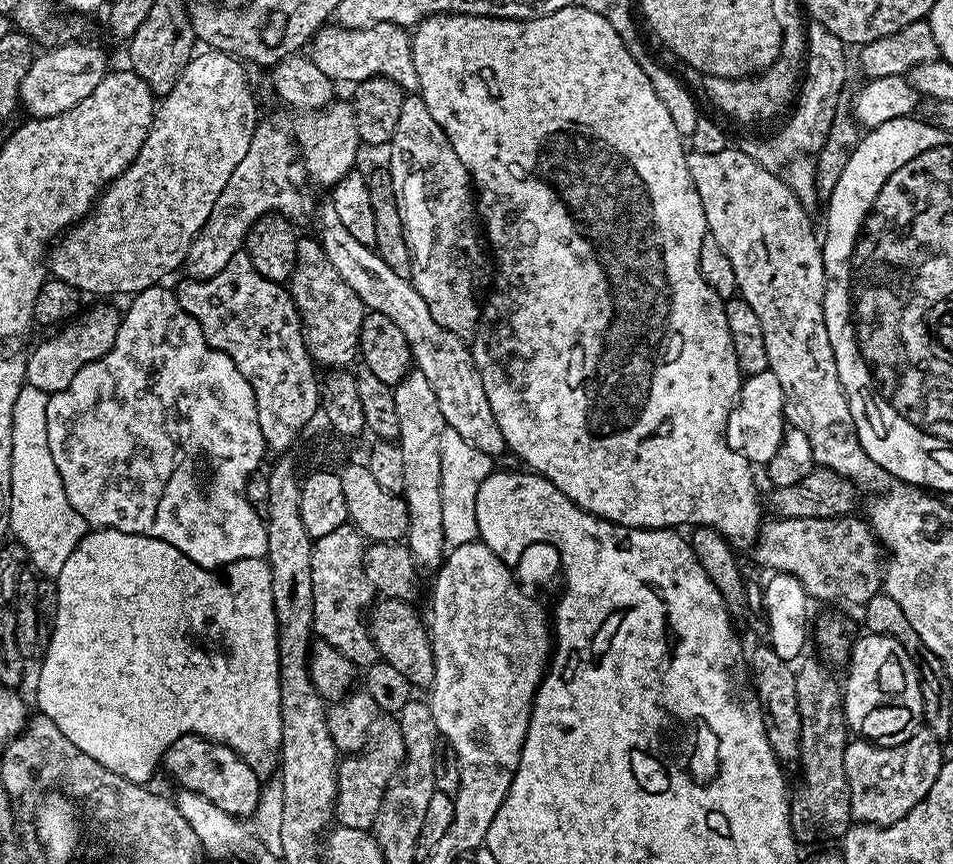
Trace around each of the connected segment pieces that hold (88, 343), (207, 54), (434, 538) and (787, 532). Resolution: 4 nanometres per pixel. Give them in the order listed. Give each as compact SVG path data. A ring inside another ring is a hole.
M96 302L93 308L85 307L71 322L53 336L48 336L32 353L27 353L25 381L30 386L46 393L61 392L74 382L74 374L82 370L90 362L102 358L114 346L114 338L118 338L118 330L122 319L121 309L111 308L111 303ZM61 331L61 332L58 332Z
M204 50L193 55L178 82L174 82L174 90L155 105L152 125L134 162L100 193L92 211L51 245L46 268L55 279L70 282L82 294L96 296L92 298L112 298L108 296L157 287L163 276L187 261L194 238L210 218L210 210L214 210L218 194L230 182L230 174L250 150L250 138L254 138L256 100L244 68L241 61L225 52Z
M410 370L402 382L392 389L394 406L398 410L398 430L400 431L399 446L402 450L402 462L406 462L406 482L403 498L408 507L408 534L406 543L418 565L429 570L440 567L445 555L446 545L442 534L442 434L446 427L442 418L442 409L438 407L438 397L434 394L434 386L426 379L426 374Z
M849 514L847 516L835 516L834 518L772 518L772 521L761 523L760 532L754 541L754 549L756 548L756 560L762 567L768 568L772 572L785 572L794 578L798 578L798 582L802 582L804 589L808 591L809 597L813 601L829 600L832 604L858 604L864 606L868 600L874 598L882 592L884 583L885 561L882 559L882 545L877 540L876 535L872 532L872 527L868 524L867 519L861 518L859 515Z

